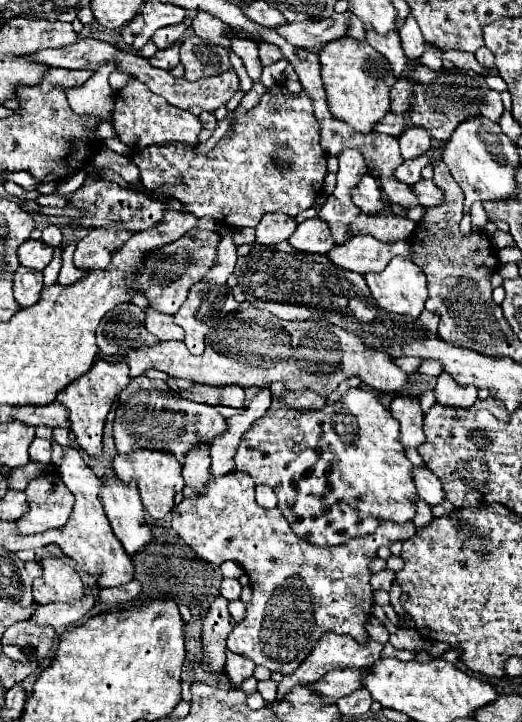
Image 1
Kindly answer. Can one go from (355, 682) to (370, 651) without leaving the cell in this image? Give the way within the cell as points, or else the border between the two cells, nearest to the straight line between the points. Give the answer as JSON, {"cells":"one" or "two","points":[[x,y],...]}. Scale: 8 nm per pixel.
{"cells":"two","points":[[308,686],[317,683],[317,680],[320,680],[327,672],[333,671],[335,668],[355,668],[356,670],[365,671]]}

